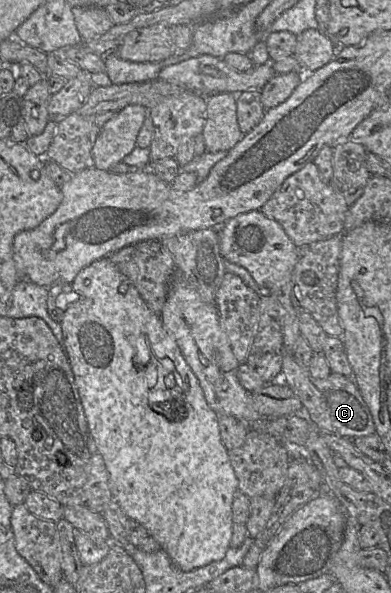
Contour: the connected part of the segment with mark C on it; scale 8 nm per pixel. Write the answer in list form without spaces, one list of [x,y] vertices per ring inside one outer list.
[[[285,353],[282,372],[284,383],[292,389],[303,404],[301,413],[293,415],[300,415],[324,431],[351,440],[356,437],[371,436],[375,433],[370,410],[351,377],[331,372],[327,378],[313,378],[308,368],[304,368],[296,362],[293,353]]]

